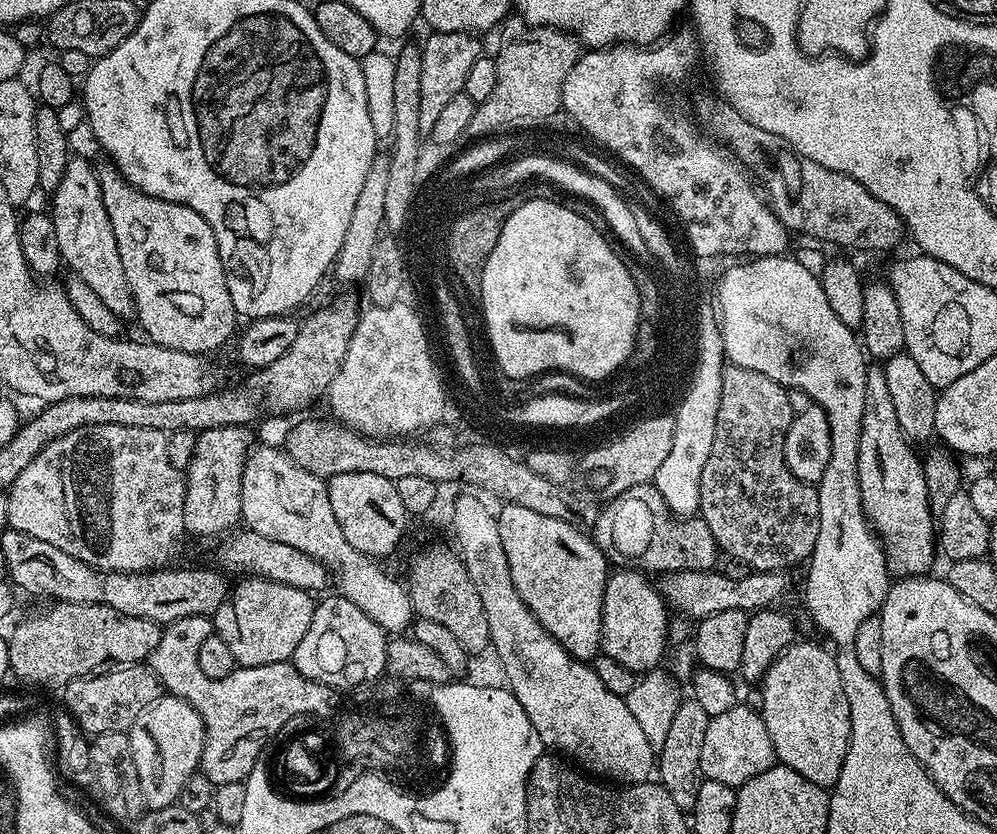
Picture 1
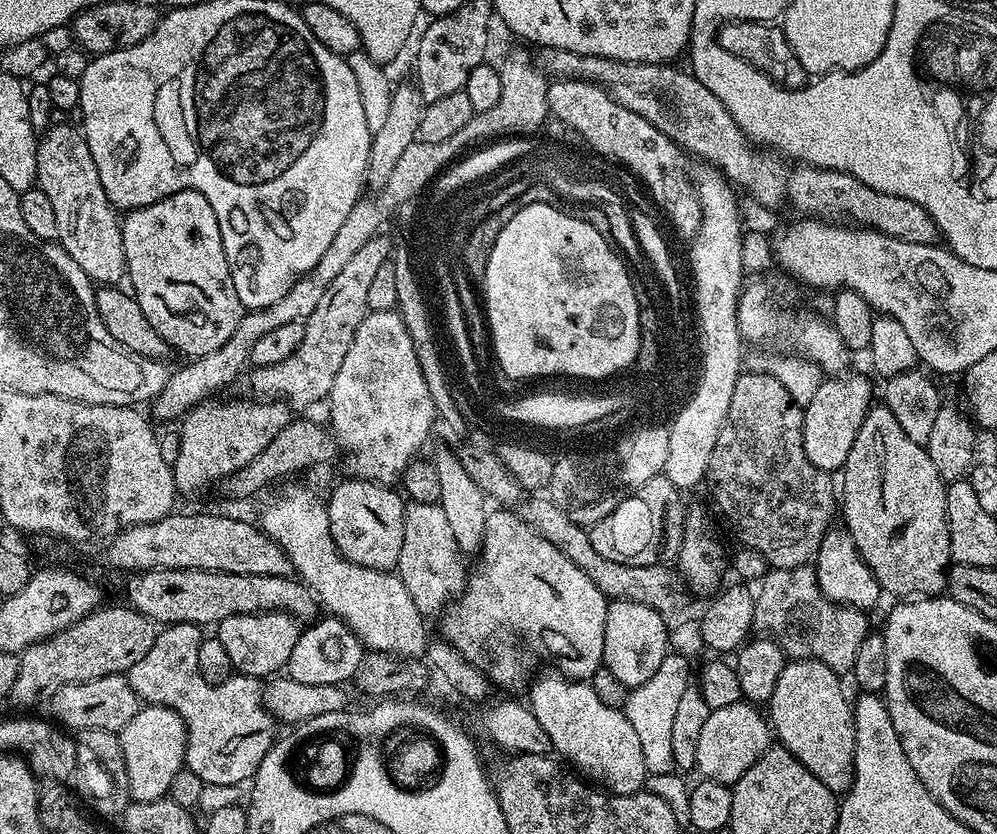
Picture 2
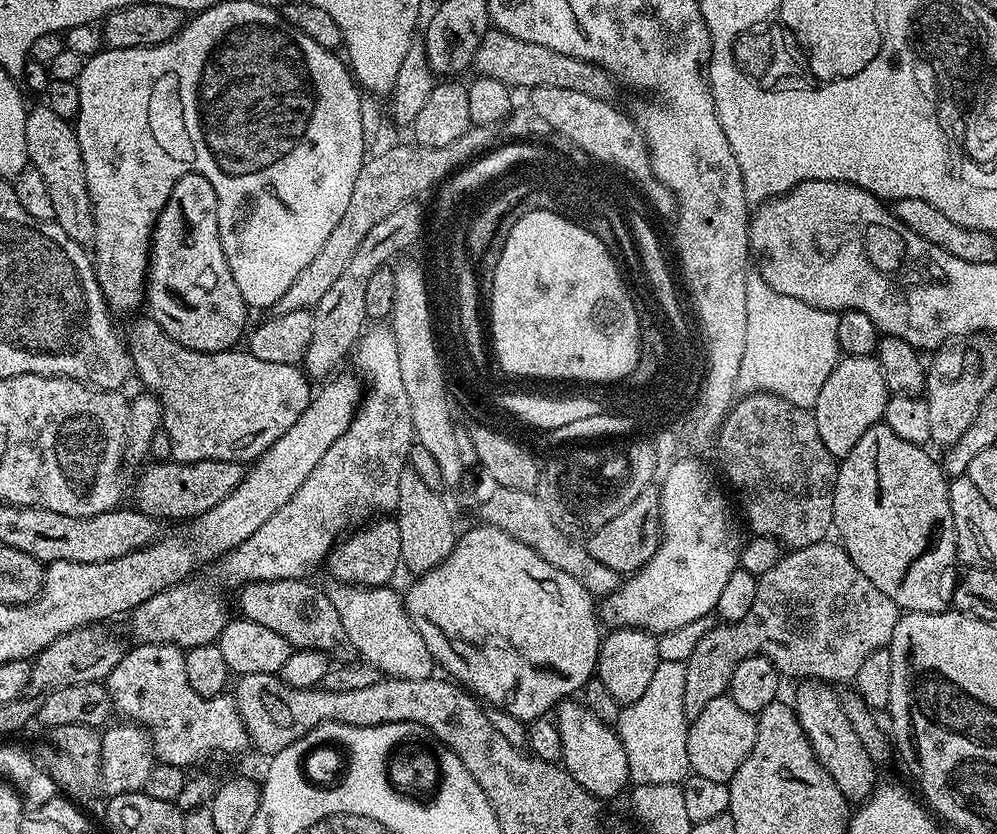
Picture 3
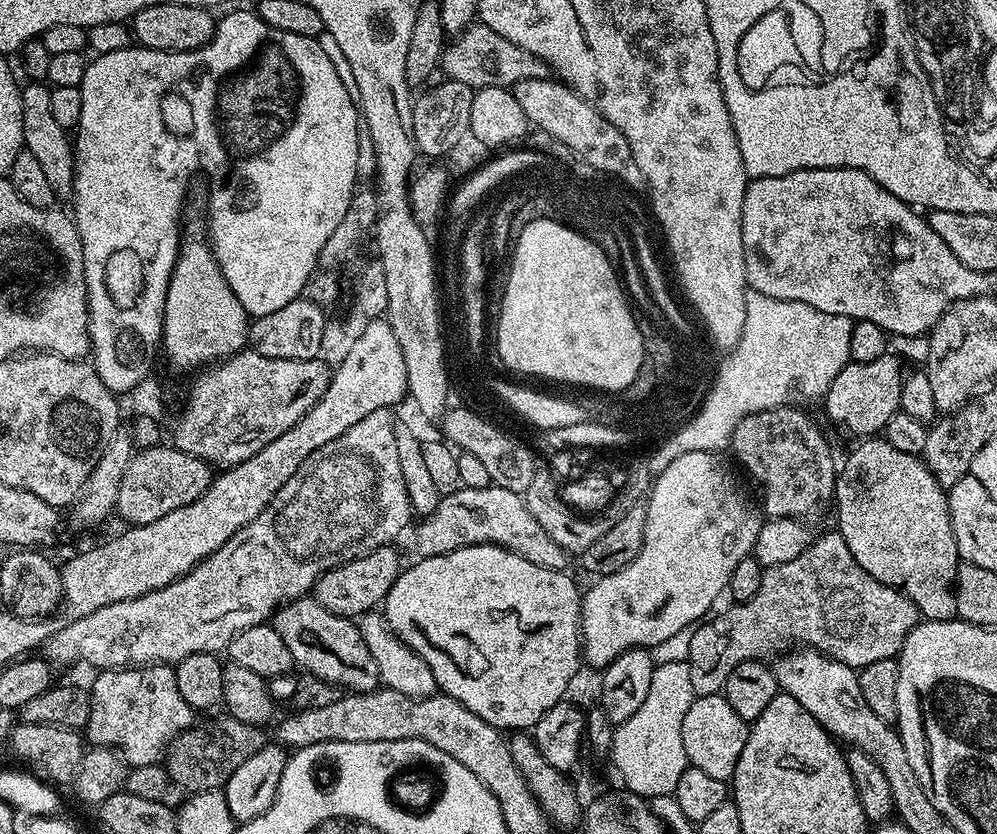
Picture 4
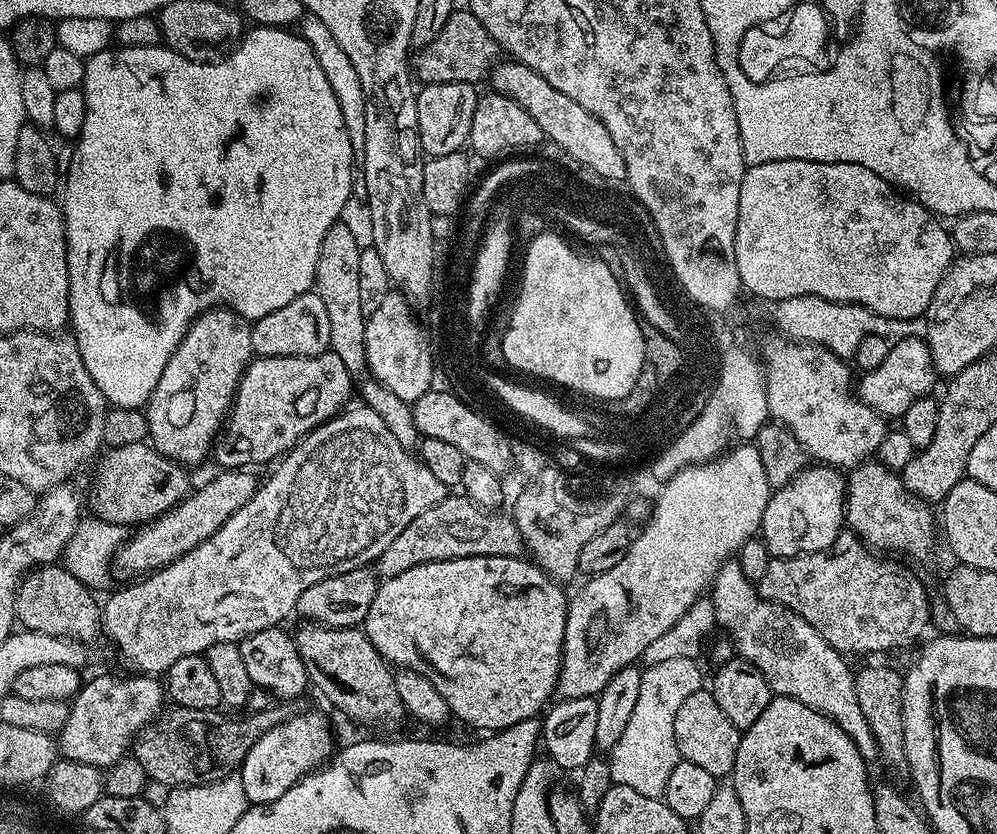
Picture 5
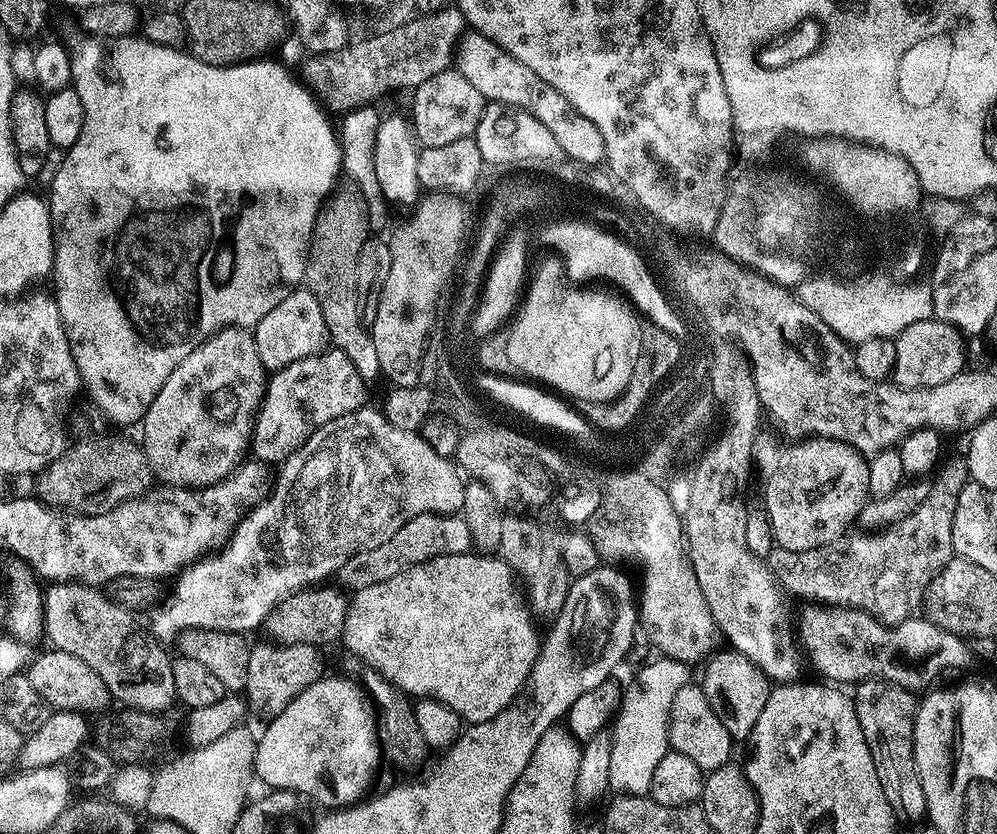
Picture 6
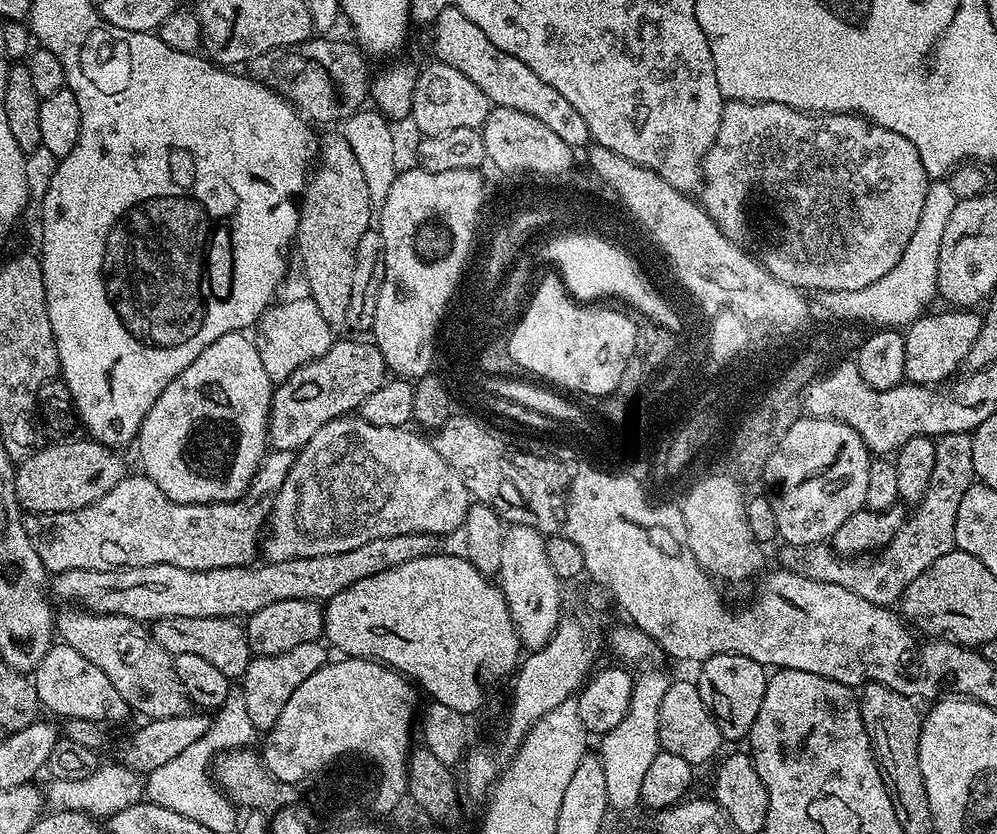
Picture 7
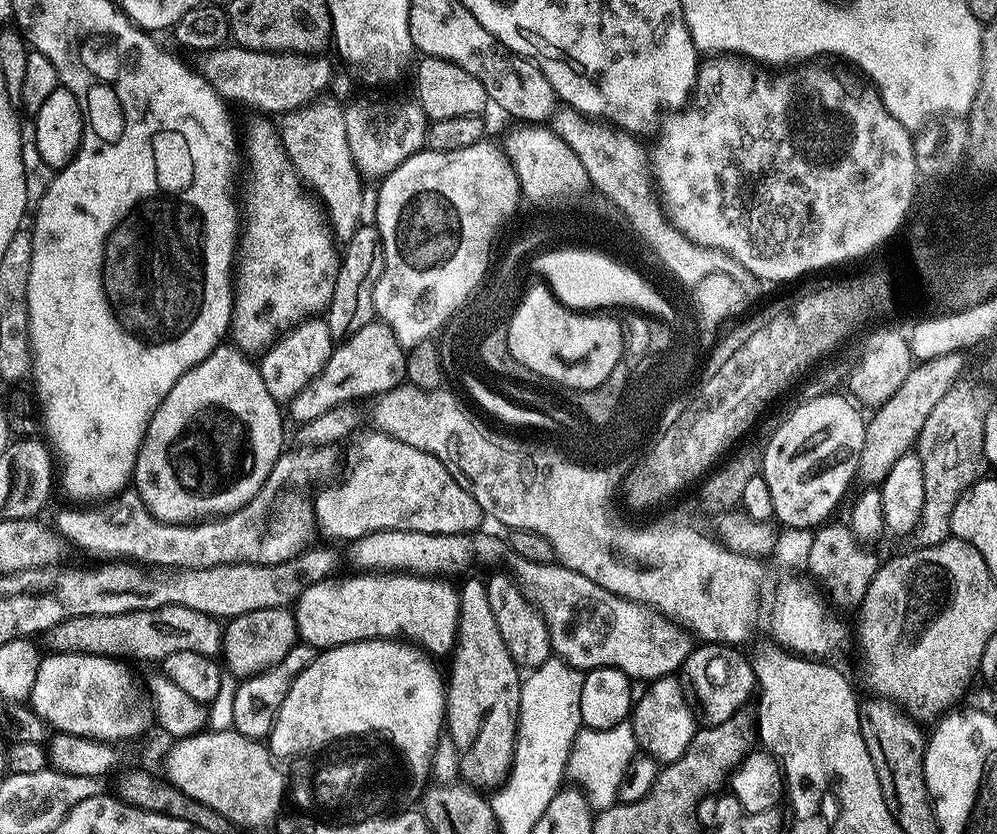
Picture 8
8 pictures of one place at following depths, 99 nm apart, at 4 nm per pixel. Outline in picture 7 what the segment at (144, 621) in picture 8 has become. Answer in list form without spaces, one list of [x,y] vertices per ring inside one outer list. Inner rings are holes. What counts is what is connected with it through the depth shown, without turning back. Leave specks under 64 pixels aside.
[[[177,616],[166,617],[157,620],[151,625],[152,637],[164,647],[167,652],[175,658],[178,654],[199,654],[201,658],[206,658],[230,682],[241,679],[246,670],[246,666],[253,658],[253,650],[248,645],[248,634],[243,627],[240,628],[235,619],[222,616],[211,616],[210,618],[178,618]]]

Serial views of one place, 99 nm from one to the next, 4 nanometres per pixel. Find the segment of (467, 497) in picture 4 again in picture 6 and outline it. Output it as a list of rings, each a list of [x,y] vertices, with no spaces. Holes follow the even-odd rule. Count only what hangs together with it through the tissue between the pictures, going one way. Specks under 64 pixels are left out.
[[[443,512],[418,514],[418,518],[410,518],[402,530],[397,530],[390,542],[382,542],[382,546],[374,546],[374,550],[366,550],[362,554],[354,554],[354,558],[350,558],[350,562],[340,568],[338,580],[341,580],[339,583],[345,589],[352,588],[351,591],[357,593],[366,590],[366,586],[387,582],[389,578],[394,578],[394,574],[402,574],[439,556],[462,554],[472,547],[470,526],[463,515]]]

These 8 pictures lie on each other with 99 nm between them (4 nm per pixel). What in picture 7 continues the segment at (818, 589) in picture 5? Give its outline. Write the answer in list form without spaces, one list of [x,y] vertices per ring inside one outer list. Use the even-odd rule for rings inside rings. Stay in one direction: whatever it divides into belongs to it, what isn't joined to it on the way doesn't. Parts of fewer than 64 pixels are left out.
[[[951,432],[936,440],[934,454],[934,474],[930,474],[930,486],[920,503],[907,517],[904,528],[898,530],[893,540],[872,558],[845,558],[835,556],[827,543],[810,544],[804,547],[781,547],[780,560],[785,569],[797,572],[811,580],[830,582],[834,586],[846,586],[858,598],[866,598],[871,604],[892,606],[904,595],[906,586],[918,578],[942,554],[956,548],[954,522],[958,522],[958,506],[962,503],[962,494],[976,480],[972,437],[967,432]]]

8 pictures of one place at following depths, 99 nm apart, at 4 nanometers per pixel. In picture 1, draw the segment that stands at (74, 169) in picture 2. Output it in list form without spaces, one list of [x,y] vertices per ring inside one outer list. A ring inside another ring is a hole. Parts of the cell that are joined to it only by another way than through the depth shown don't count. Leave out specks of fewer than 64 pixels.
[[[69,159],[62,182],[58,182],[50,200],[50,215],[58,234],[61,261],[67,267],[69,264],[74,275],[82,278],[82,282],[86,282],[86,286],[90,286],[90,290],[94,290],[94,294],[98,294],[98,298],[102,298],[102,302],[110,306],[116,316],[135,317],[136,303],[126,278],[126,270],[122,270],[122,254],[118,254],[118,242],[114,242],[110,214],[106,214],[106,206],[102,202],[97,169],[92,169],[84,160]]]

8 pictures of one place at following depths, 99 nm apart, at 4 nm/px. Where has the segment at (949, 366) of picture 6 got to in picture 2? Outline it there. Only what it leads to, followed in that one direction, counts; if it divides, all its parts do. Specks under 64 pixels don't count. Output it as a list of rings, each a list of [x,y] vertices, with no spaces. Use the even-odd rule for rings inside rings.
[[[848,375],[821,379],[814,398],[803,405],[802,450],[806,450],[806,458],[810,458],[818,470],[829,474],[839,473],[843,469],[846,454],[850,454],[850,446],[854,446],[854,438],[858,438],[858,430],[874,403],[871,382],[864,376]]]

